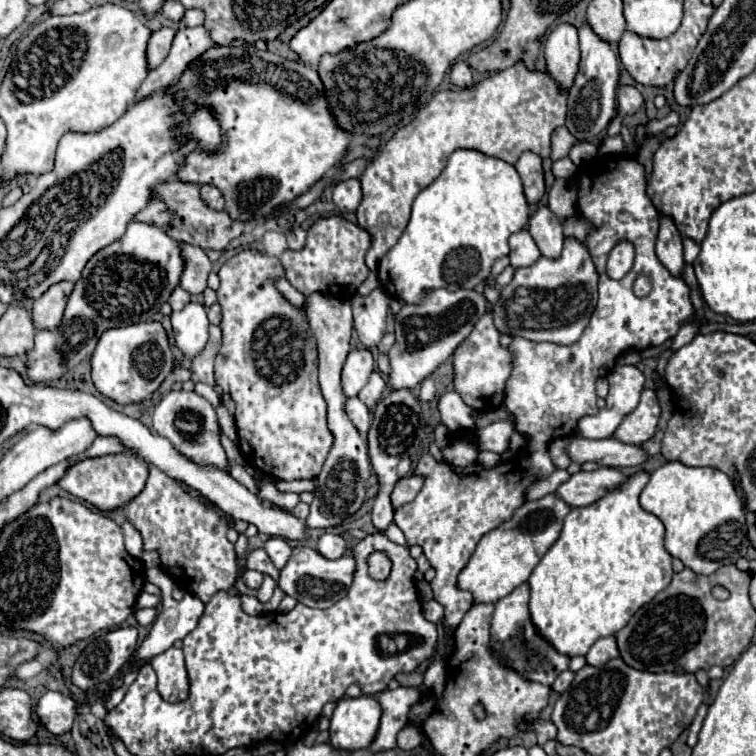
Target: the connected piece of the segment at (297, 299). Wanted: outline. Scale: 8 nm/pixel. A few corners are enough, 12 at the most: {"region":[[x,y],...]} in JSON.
{"region":[[278,280],[278,290],[298,308],[306,306],[306,296],[288,280]]}

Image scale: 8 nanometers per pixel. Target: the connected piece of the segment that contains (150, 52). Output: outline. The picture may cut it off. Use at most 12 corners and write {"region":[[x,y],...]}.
{"region":[[160,28],[148,40],[148,68],[158,68],[170,52],[174,28]]}

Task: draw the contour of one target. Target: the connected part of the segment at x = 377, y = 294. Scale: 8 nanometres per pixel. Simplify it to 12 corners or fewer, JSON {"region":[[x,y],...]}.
{"region":[[382,288],[352,296],[354,330],[366,348],[386,334],[392,298]]}

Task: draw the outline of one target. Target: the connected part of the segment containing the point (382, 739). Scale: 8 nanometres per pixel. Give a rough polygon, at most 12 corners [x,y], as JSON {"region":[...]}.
{"region":[[424,688],[378,694],[382,718],[368,750],[394,750]]}

